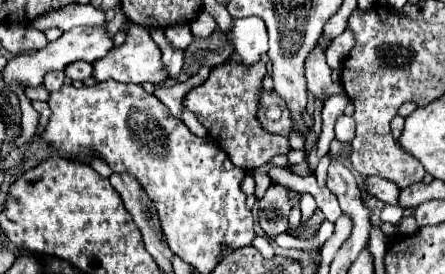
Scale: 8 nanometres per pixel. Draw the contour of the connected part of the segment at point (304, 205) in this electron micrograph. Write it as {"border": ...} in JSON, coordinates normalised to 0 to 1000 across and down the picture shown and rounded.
{"border":[[[679,704],[674,730],[676,807],[692,810],[712,763],[710,730],[699,708]]]}

